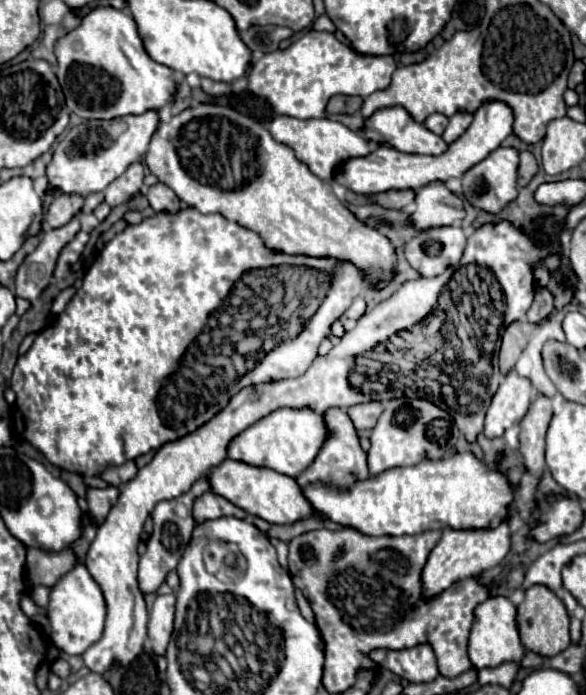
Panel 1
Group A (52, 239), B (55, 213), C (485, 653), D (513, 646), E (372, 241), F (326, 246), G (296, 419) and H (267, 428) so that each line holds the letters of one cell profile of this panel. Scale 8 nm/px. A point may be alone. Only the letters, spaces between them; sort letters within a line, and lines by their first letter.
A
B
C D
E F
G H

